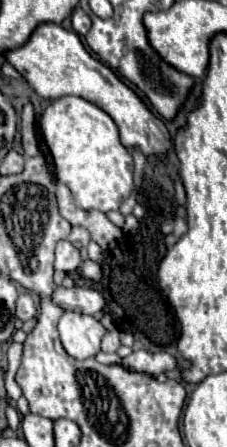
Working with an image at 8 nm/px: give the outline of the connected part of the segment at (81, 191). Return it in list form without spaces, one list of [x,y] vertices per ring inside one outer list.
[[[60,97],[44,109],[40,131],[54,159],[56,179],[68,185],[78,207],[116,211],[132,193],[132,155],[120,143],[112,117],[100,107],[82,97]]]

